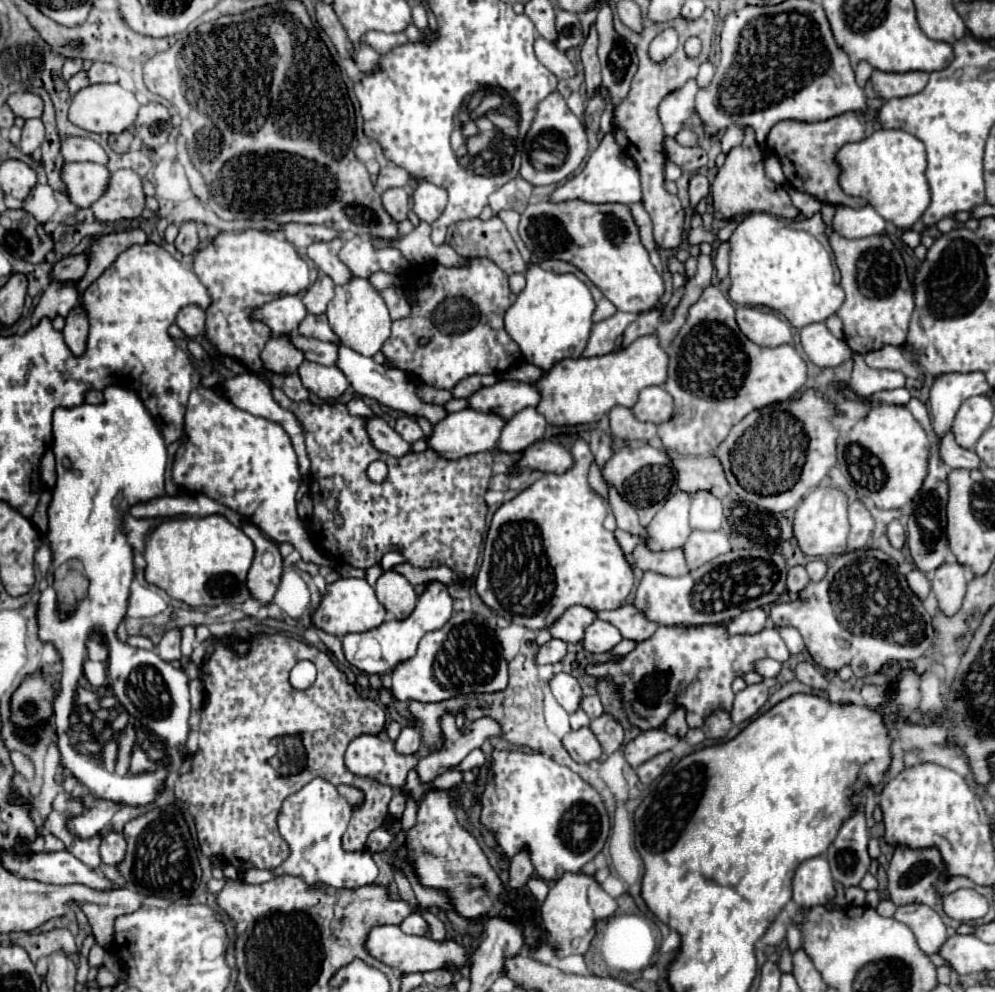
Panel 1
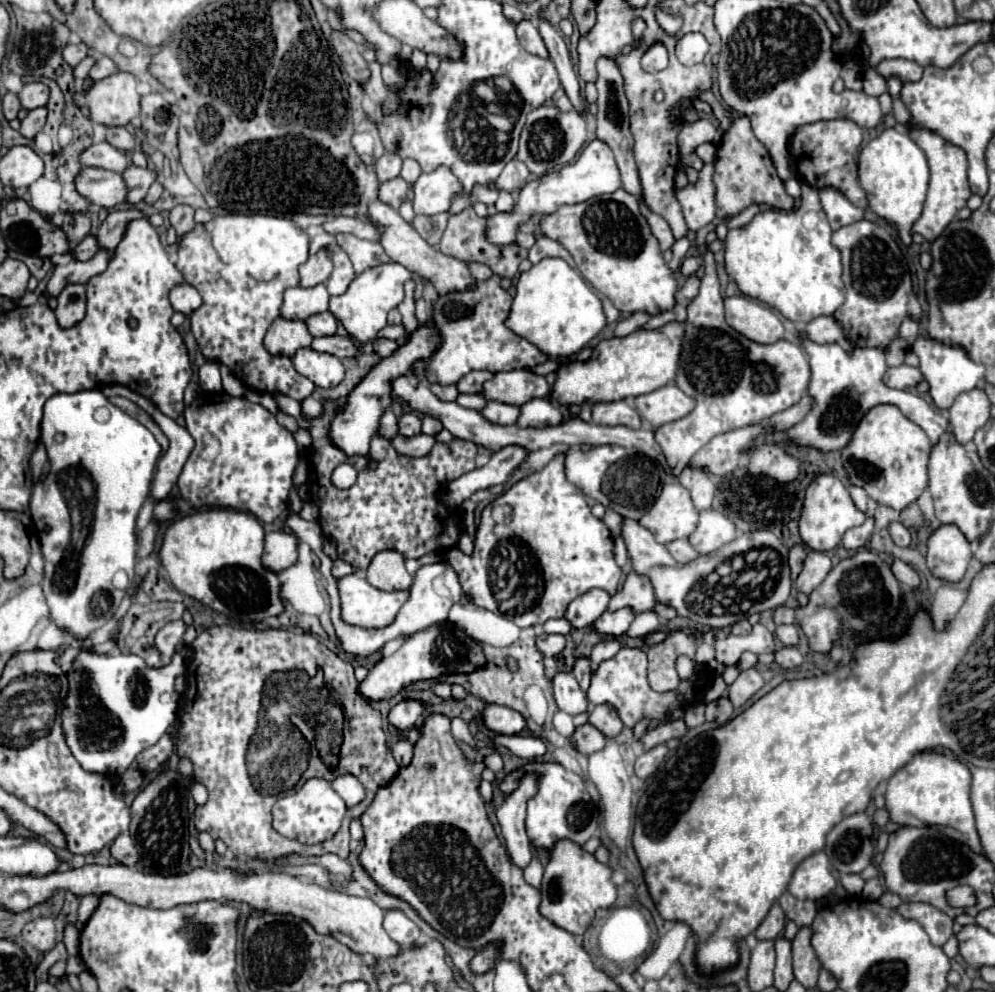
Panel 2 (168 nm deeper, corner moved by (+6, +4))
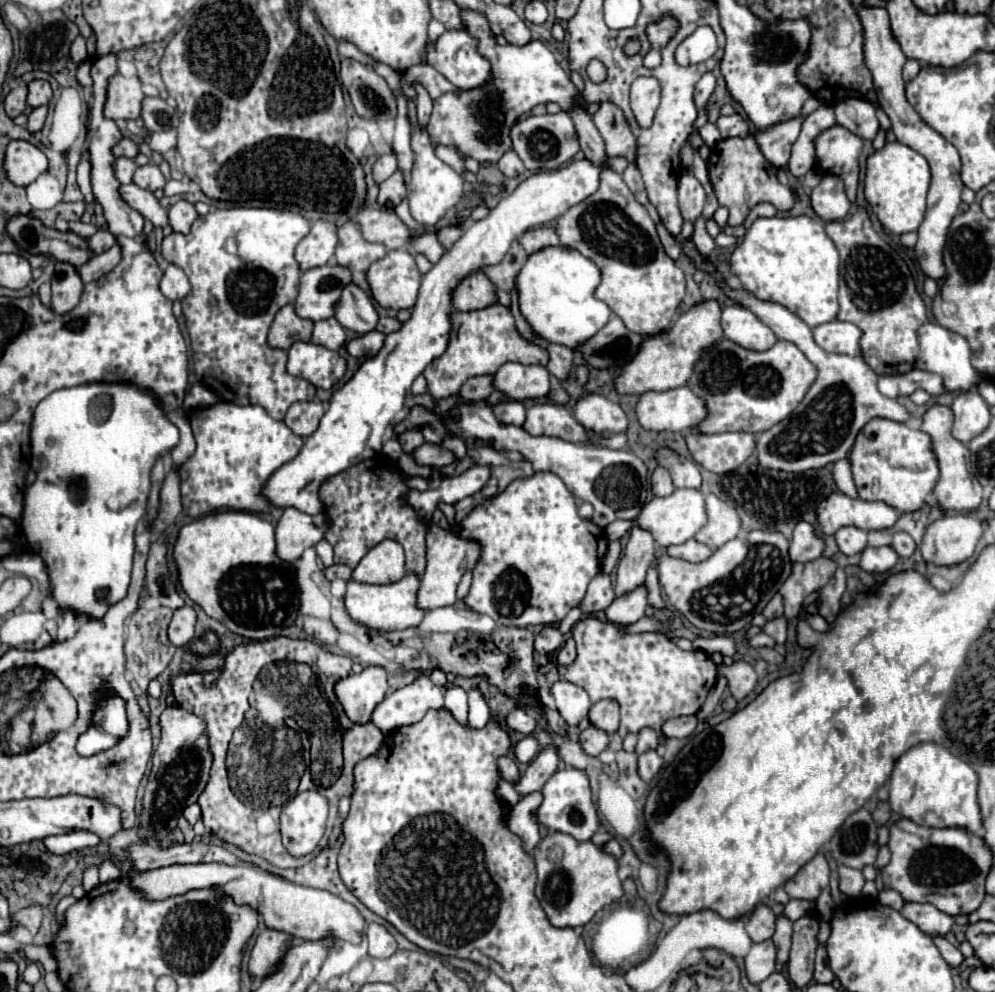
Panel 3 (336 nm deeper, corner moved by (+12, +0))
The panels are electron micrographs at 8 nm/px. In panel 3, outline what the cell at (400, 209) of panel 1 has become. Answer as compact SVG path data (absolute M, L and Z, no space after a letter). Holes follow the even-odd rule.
M397 169L389 179L385 179L383 183L379 183L379 195L377 195L377 203L379 205L399 205L403 201L403 197L407 195L407 187L405 187L405 179L403 173Z

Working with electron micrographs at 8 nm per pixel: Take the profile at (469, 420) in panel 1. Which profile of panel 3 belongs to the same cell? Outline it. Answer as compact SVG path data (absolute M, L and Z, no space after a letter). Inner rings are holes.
M505 399L505 401L499 401L495 407L493 407L493 413L495 417L505 423L505 425L515 425L515 427L521 427L525 423L525 405L521 401L511 401L511 399Z

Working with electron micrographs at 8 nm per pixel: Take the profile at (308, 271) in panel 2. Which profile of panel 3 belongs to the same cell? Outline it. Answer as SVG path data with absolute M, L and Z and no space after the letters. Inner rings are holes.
M313 221L311 231L295 249L301 271L325 265L333 257L337 245L337 225L333 221Z

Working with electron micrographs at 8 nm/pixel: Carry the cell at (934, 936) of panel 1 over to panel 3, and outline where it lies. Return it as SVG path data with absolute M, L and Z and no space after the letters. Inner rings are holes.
M907 903L901 915L913 921L927 935L947 935L955 925L955 917L939 911L931 903Z

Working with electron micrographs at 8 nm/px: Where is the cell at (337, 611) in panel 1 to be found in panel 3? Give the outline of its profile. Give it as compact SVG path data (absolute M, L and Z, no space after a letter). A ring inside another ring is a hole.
M407 573L403 579L389 583L389 585L367 585L367 583L349 581L347 595L345 595L345 607L355 621L363 623L365 627L377 629L377 631L417 627L429 613L427 609L417 607L417 591L419 591L419 575L415 573Z

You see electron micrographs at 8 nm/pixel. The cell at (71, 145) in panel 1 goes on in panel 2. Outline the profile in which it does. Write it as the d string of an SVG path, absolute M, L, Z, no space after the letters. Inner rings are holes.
M93 143L89 145L81 157L79 157L81 165L85 167L101 167L101 169L109 169L109 171L115 171L115 173L121 173L127 165L129 165L129 159L127 155L123 155L123 151L111 147L109 143Z

